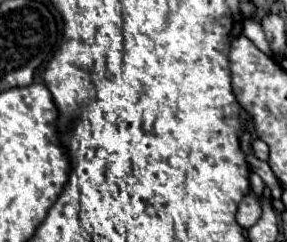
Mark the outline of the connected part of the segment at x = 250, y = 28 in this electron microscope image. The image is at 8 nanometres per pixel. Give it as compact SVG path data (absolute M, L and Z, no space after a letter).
M249 17L247 21L245 21L245 25L243 25L243 35L245 37L249 37L263 53L267 53L267 55L271 55L271 49L269 49L269 43L267 43L267 39L265 39L265 33L263 33L263 29L261 29L261 23L257 21L257 19L253 19L253 17Z

